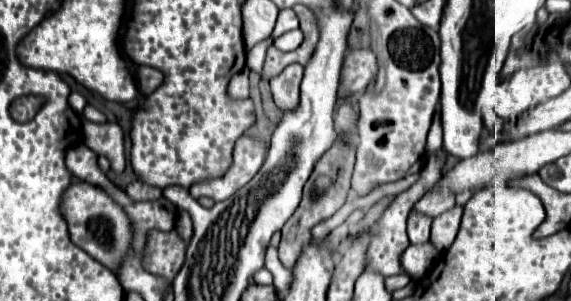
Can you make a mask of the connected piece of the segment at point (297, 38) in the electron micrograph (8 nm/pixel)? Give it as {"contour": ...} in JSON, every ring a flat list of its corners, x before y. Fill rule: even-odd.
{"contour":[[298,28,282,34,280,38,274,40,274,46,282,52,290,52,297,49,303,41,303,33]]}

